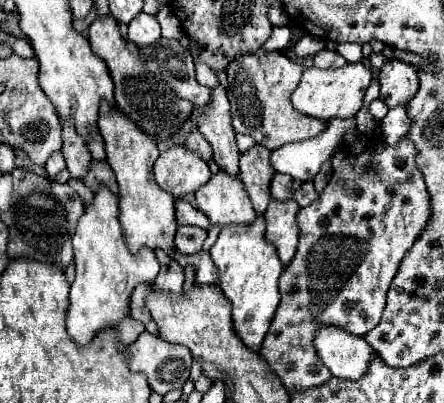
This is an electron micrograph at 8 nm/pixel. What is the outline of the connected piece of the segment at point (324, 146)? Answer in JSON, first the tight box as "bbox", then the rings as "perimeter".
{"bbox":[270,119,356,181],"perimeter":[[[330,119],[324,133],[308,141],[294,141],[270,153],[270,165],[278,173],[286,173],[296,181],[310,181],[320,165],[332,157],[336,143],[356,127],[356,119]]]}

